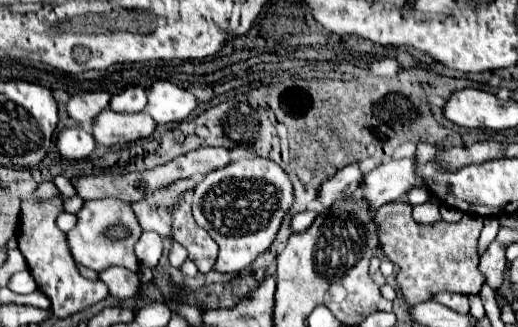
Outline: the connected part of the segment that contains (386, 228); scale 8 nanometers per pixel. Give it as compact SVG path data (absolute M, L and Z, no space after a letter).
M394 201L382 205L374 215L378 229L378 241L384 255L396 267L396 285L402 293L408 311L418 303L432 299L434 295L448 291L460 295L478 295L486 283L484 273L478 269L478 237L482 231L482 219L464 215L458 223L438 221L434 225L420 225L412 219L412 205Z

